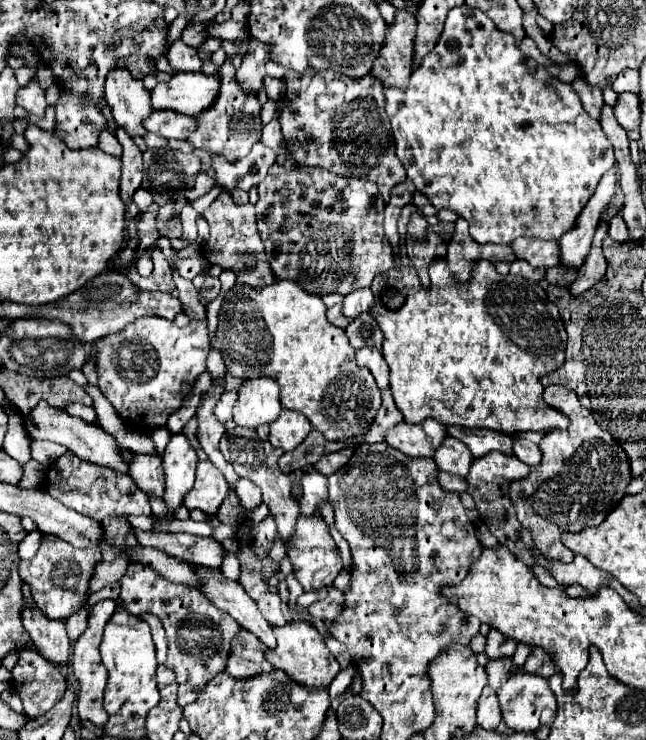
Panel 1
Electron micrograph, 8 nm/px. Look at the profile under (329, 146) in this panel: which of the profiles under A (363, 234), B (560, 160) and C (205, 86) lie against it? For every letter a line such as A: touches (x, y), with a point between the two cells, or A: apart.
A: touches (347, 175)
B: touches (392, 135)
C: apart

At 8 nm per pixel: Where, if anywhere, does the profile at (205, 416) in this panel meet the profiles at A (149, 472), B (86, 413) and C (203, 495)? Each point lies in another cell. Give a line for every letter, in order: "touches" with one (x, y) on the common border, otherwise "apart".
A: apart
B: apart
C: touches (220, 472)

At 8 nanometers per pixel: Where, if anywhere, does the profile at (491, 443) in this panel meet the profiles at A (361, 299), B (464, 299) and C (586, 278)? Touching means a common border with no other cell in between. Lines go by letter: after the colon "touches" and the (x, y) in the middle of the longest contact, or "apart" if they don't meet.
A: apart
B: touches (480, 427)
C: apart

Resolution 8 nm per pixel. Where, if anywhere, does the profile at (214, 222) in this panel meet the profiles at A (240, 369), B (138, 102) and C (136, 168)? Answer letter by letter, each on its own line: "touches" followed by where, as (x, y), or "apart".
A: touches (256, 287)
B: apart
C: apart

